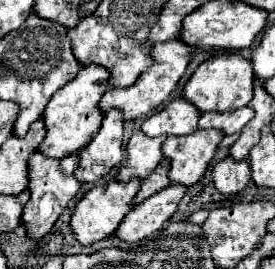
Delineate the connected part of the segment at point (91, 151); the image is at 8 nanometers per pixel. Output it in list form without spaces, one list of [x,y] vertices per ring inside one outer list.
[[[108,110],[104,114],[104,122],[100,132],[78,152],[80,166],[76,170],[76,178],[80,182],[98,182],[104,178],[118,162],[124,158],[122,150],[122,134],[124,134],[124,116],[122,112]]]

